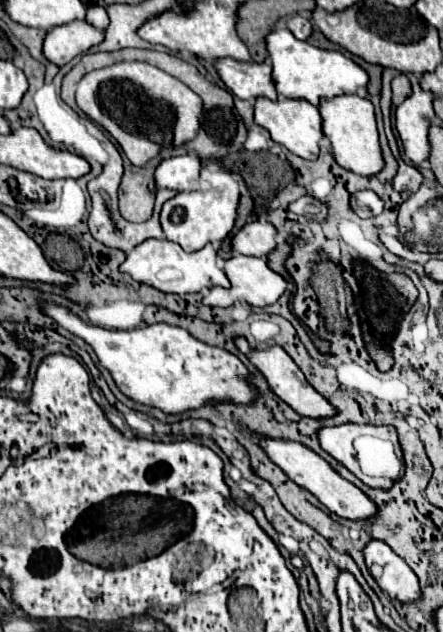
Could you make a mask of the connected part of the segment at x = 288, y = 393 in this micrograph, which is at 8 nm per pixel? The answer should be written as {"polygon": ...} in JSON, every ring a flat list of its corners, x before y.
{"polygon":[[239,336,235,338,235,346,237,350,241,350,249,360,251,364,255,364,255,368,265,376,269,388,283,400,283,402,289,402,289,406,293,406,293,410,297,410,297,414,305,414,309,418,329,418,335,414,335,408,305,380,303,372,299,370,299,366,293,362,293,358,277,344,269,346,269,348,263,348,263,350,255,350,249,346,249,342]]}

